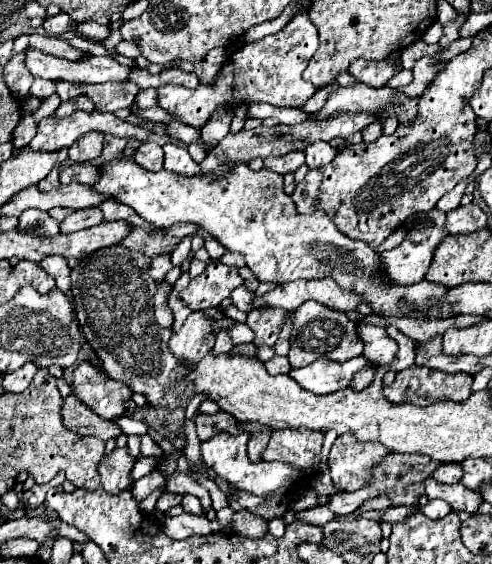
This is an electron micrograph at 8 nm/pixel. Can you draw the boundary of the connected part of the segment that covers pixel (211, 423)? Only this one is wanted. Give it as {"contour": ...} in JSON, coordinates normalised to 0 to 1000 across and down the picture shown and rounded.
{"contour":[[[449,727],[435,734],[407,734],[398,741],[402,777],[407,784],[419,784],[447,764],[478,773],[486,766],[480,752],[482,745],[470,734]]]}

